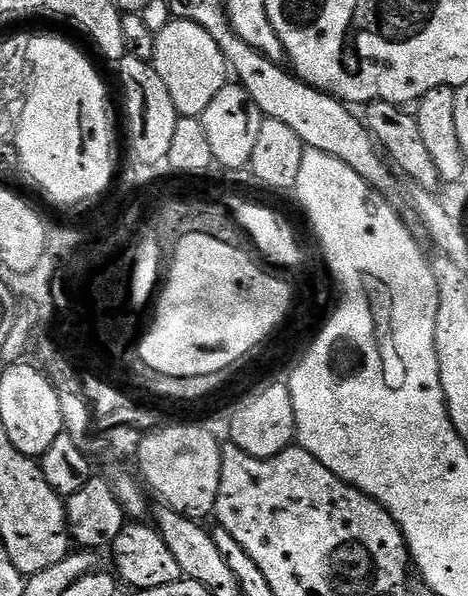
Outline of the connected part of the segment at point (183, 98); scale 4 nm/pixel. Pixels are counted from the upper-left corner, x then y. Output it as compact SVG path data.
M172 18L171 23L165 25L165 29L161 29L156 34L155 48L150 62L154 66L157 77L165 81L165 89L169 89L169 97L173 97L173 105L183 117L202 117L205 109L209 109L210 103L213 102L213 97L217 97L217 93L221 93L221 89L229 82L227 59L221 53L217 41L213 41L213 37L209 37L209 33L201 29L201 25L188 19Z

